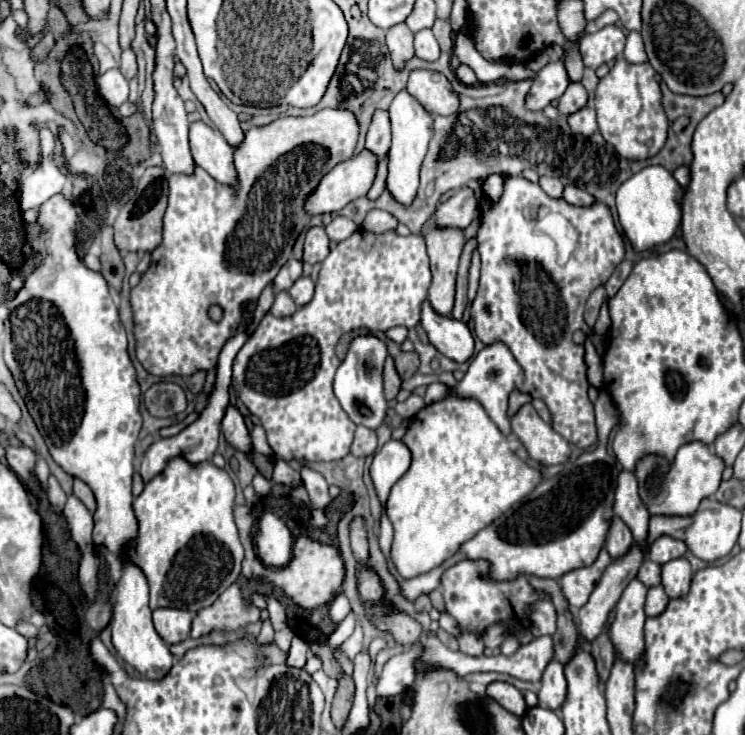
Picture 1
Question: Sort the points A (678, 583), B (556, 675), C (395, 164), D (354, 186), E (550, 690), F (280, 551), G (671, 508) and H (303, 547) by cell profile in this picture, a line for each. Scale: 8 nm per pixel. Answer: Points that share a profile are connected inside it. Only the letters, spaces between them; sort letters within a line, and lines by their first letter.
A
B E
C
D
F
G
H

